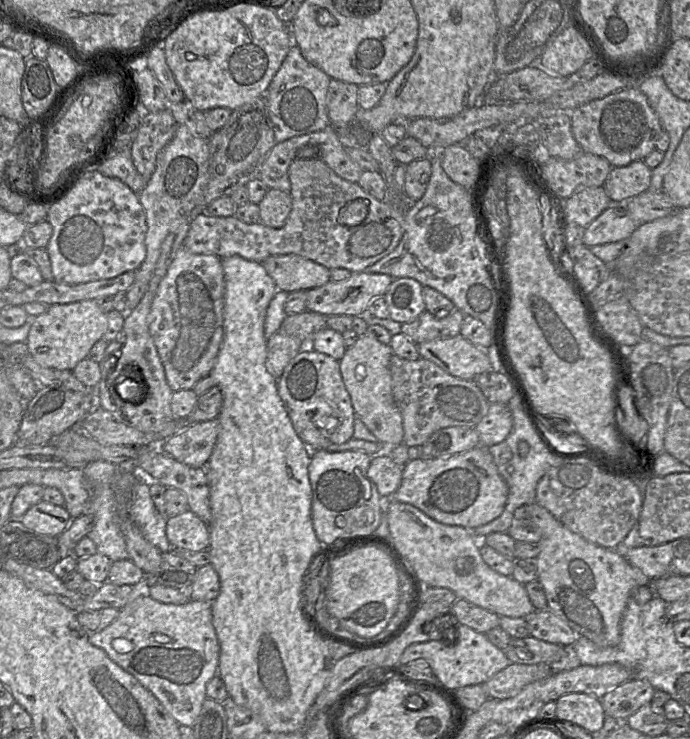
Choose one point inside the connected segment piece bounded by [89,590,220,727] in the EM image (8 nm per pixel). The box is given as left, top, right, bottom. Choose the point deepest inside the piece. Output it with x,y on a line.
173,651

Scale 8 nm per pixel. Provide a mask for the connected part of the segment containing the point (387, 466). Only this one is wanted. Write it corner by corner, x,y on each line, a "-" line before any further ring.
388,454
372,456
367,474
375,483
382,498
391,498
402,481
403,468
400,468

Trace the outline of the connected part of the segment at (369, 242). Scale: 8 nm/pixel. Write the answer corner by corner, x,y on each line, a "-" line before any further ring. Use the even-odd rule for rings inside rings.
297,156
289,166
288,175
292,210
282,227
271,228
261,222
247,224
234,215
215,217
202,212
191,221
182,247
192,254
216,255
219,258
238,255
258,263
269,256
296,254
328,269
363,272
398,246
404,232
404,214
398,208
376,199
357,182
342,179
320,159
299,159
-
359,198
368,206
364,221
351,227
340,224
340,210

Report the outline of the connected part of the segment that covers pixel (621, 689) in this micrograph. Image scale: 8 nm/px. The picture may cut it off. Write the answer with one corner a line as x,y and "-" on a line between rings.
630,679
607,692
600,700
606,715
626,721
639,708
651,703
654,691
646,679

